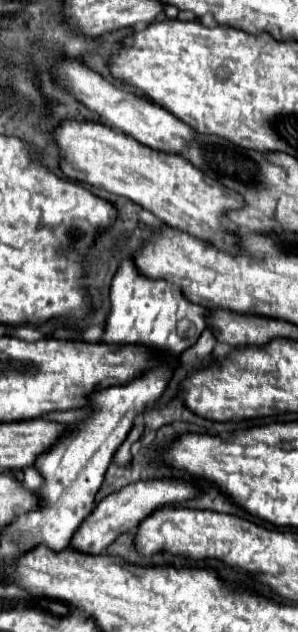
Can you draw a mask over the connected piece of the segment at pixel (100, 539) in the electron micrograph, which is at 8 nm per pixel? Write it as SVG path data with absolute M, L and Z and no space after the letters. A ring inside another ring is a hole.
M157 479L157 481L137 481L131 483L127 487L123 487L117 493L107 495L101 503L95 505L95 509L91 511L91 515L81 523L81 527L73 533L69 547L73 547L75 551L87 553L87 555L101 555L103 549L107 549L117 535L135 529L143 517L147 517L151 511L163 507L163 505L171 505L177 501L187 501L191 497L195 497L197 491L193 485L185 483L185 481L173 481L173 479Z

